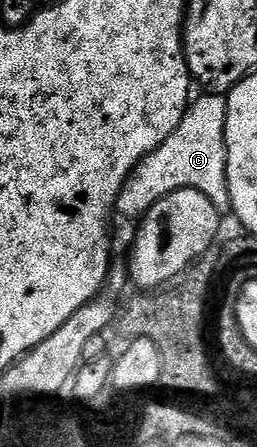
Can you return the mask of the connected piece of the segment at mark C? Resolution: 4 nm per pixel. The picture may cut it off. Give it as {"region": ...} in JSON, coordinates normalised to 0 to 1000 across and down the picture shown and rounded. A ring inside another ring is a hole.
{"region":[[[778,213],[778,217],[743,228],[732,246],[716,253],[708,275],[693,275],[693,284],[677,293],[677,302],[661,302],[661,311],[646,311],[646,320],[630,320],[630,329],[603,333],[584,347],[568,347],[541,365],[537,374],[521,374],[521,383],[490,400],[490,409],[467,430],[467,443],[451,450],[447,474],[467,477],[482,485],[556,488],[564,477],[584,472],[584,463],[599,463],[599,454],[626,450],[646,436],[661,436],[696,423],[751,423],[786,436],[802,436],[802,445],[817,445],[817,454],[833,454],[833,463],[864,481],[903,477],[903,456],[895,454],[895,418],[887,416],[887,394],[879,391],[879,230],[883,215],[872,213]]]}

